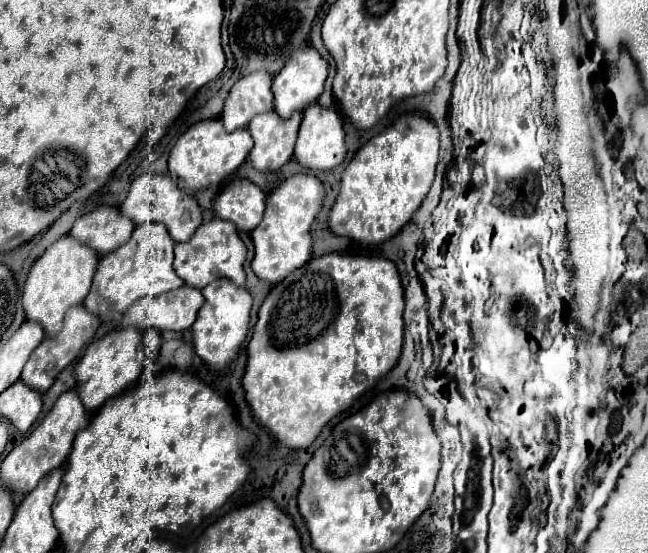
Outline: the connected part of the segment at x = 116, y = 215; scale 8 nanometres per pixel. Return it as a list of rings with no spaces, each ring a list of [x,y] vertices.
[[[102,205],[78,217],[70,235],[82,245],[94,249],[98,255],[106,255],[118,249],[122,243],[126,243],[132,231],[134,231],[134,223],[126,219],[118,207]]]

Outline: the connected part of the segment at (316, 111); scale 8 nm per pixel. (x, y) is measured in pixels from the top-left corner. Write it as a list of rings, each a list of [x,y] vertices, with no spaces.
[[[318,103],[310,105],[304,111],[304,119],[300,125],[294,159],[306,167],[306,169],[318,169],[318,171],[332,171],[338,167],[346,157],[346,145],[344,145],[344,129],[342,119],[334,107],[322,107]]]

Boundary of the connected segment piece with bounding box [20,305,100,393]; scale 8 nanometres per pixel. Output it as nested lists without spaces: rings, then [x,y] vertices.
[[[84,305],[72,307],[72,309],[66,313],[66,317],[64,317],[64,327],[62,327],[62,331],[60,331],[56,337],[44,337],[42,343],[34,349],[34,353],[30,355],[30,359],[28,359],[28,363],[26,363],[20,379],[22,379],[30,389],[34,389],[34,391],[38,391],[38,393],[48,391],[48,389],[52,387],[56,375],[58,375],[66,365],[76,363],[76,361],[80,359],[84,347],[92,341],[98,325],[100,325],[98,315],[86,311]]]

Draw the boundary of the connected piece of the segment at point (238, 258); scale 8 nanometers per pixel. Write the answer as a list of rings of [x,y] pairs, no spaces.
[[[212,219],[210,223],[200,225],[192,239],[186,243],[178,243],[174,247],[174,269],[176,273],[184,279],[186,285],[190,287],[206,287],[206,283],[210,283],[214,279],[220,277],[228,277],[234,285],[242,287],[246,277],[244,277],[244,259],[246,259],[246,247],[242,243],[242,239],[238,237],[236,227],[230,221],[224,219]]]

